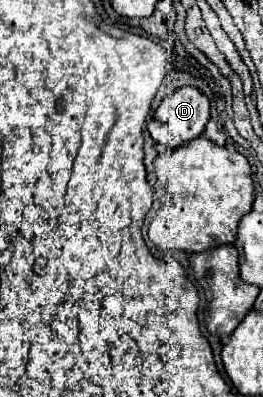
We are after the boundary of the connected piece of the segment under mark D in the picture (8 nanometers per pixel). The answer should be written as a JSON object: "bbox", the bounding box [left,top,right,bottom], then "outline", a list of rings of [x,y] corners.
{"bbox":[149,87,211,149],"outline":[[[181,87],[163,99],[159,109],[155,111],[155,117],[159,123],[149,123],[149,133],[155,139],[155,143],[165,145],[167,149],[177,149],[181,145],[189,143],[191,139],[197,139],[203,133],[203,129],[211,117],[209,99],[195,87]]]}

